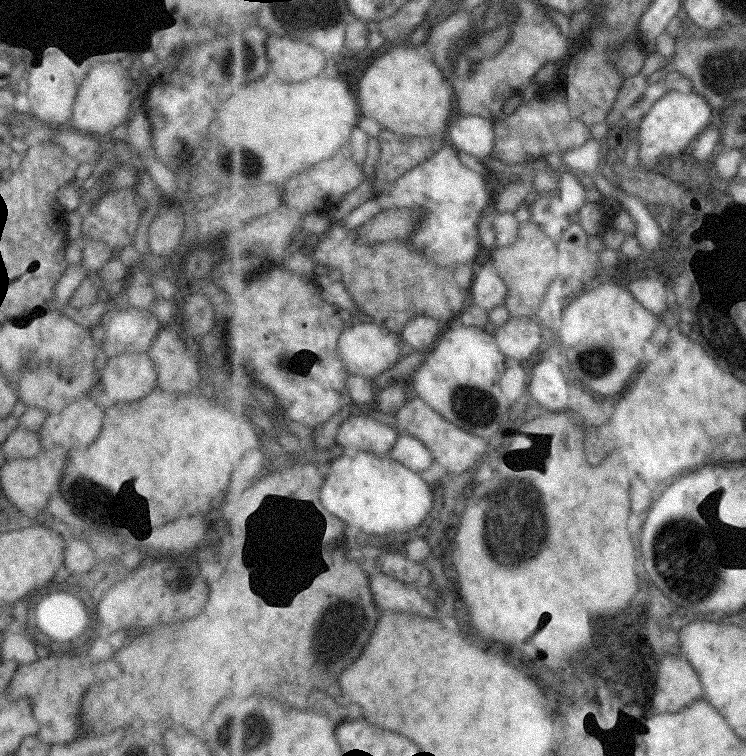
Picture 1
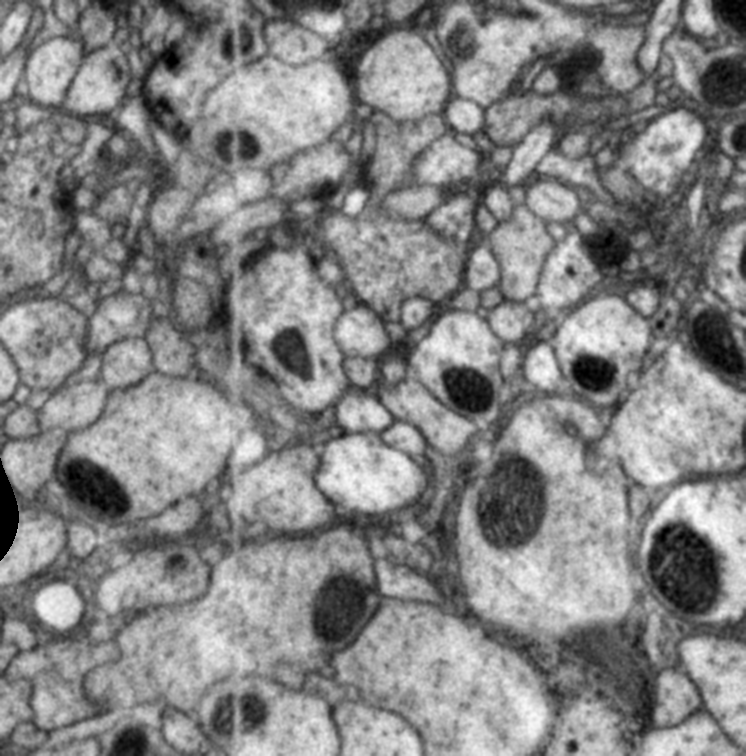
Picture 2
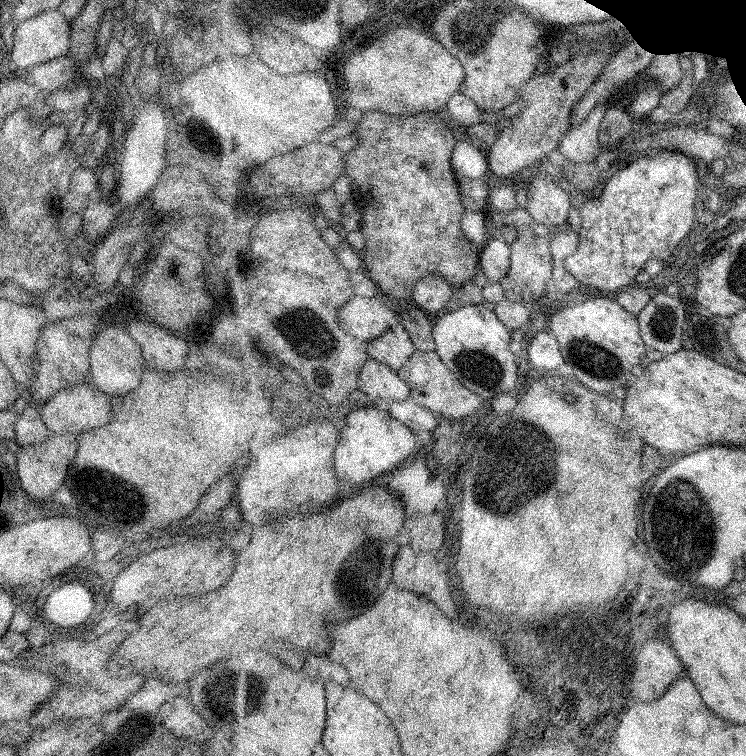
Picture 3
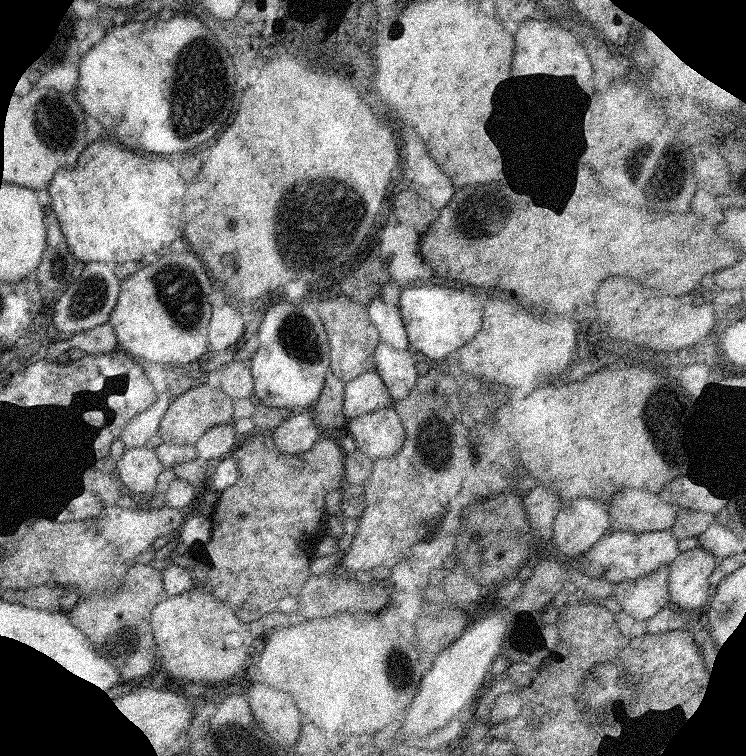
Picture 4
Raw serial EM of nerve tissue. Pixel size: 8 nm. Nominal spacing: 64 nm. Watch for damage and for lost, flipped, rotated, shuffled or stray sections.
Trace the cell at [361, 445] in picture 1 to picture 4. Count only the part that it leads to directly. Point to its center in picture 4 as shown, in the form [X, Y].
[396, 368]

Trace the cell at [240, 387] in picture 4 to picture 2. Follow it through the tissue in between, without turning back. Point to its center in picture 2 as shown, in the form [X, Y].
[511, 321]

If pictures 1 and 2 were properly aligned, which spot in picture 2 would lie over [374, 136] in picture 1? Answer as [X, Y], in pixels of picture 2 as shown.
[373, 121]

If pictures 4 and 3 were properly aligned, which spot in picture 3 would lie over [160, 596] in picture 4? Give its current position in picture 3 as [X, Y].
[464, 87]

